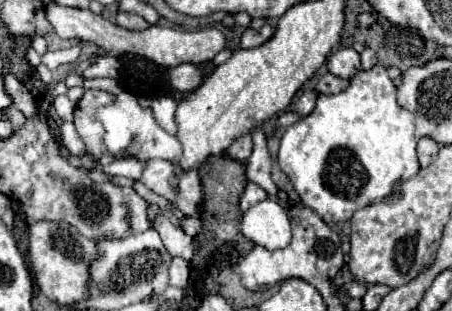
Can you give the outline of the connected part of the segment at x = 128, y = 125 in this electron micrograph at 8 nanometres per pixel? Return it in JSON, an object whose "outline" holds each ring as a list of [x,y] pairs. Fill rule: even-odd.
{"outline":[[[121,92],[115,96],[115,100],[103,108],[97,110],[95,118],[105,128],[105,148],[107,156],[113,158],[137,158],[137,160],[151,160],[151,158],[163,158],[163,160],[175,160],[181,154],[179,140],[171,134],[167,134],[153,118],[151,108],[143,108],[137,98],[129,92]]]}

